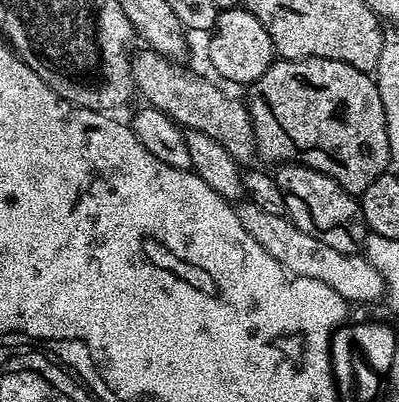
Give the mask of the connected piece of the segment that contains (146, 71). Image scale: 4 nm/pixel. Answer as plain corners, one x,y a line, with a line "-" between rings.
149,49
135,50
130,56
130,64
134,73
134,85
137,94
143,95
145,102
151,107
160,109
168,117
172,117
179,126
189,131
199,131
208,137
212,137
212,141
220,141
220,145
224,145
224,149
228,149
228,153
239,165
246,165
250,158
255,158
256,148
254,146
254,127
250,124
250,112
247,104
242,103
238,99
233,99
226,91
221,91
217,87
219,84
213,78
205,79
202,75
193,75
190,71
185,71
182,67
177,67
177,62
171,58
159,53
159,51
151,51

